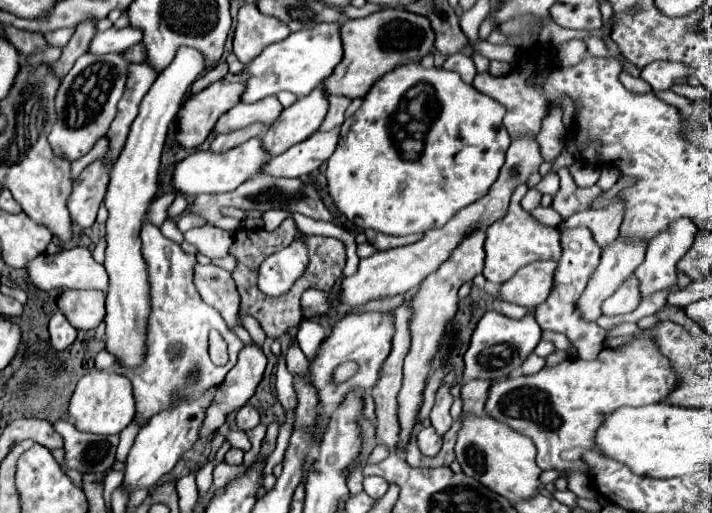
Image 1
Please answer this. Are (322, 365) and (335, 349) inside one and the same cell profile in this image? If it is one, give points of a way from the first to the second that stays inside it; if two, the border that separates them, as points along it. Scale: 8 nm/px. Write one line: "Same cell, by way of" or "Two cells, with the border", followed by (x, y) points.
Same cell, by way of (327, 355)

